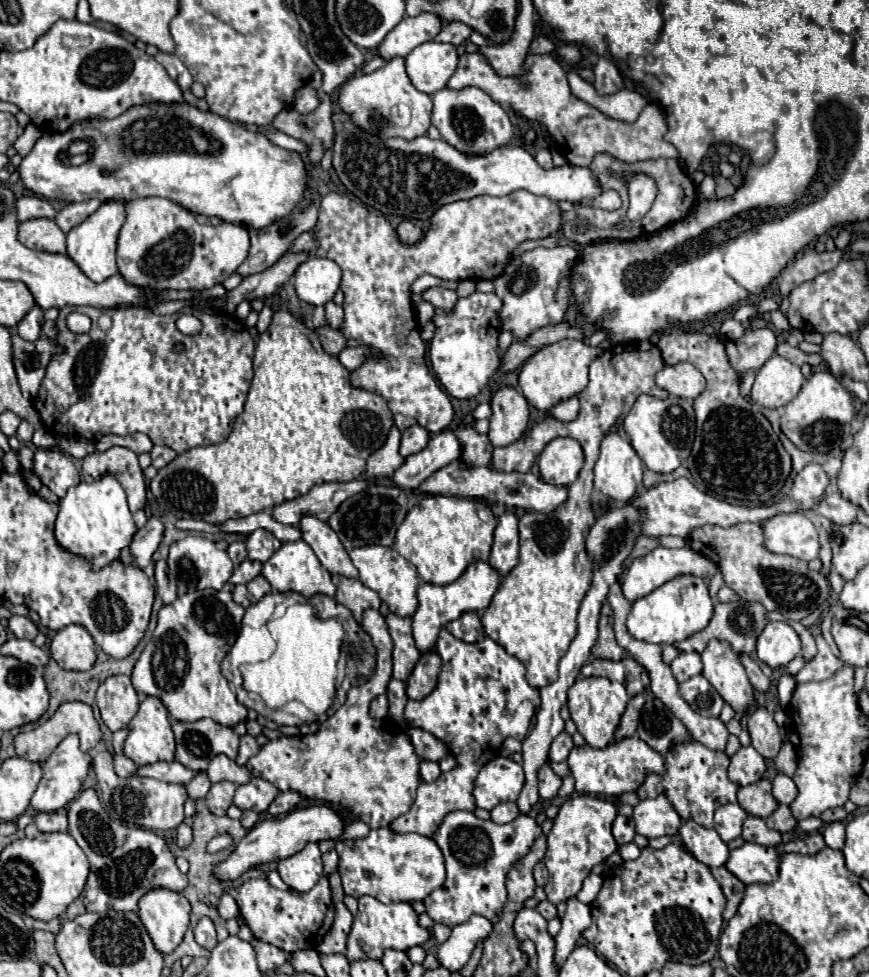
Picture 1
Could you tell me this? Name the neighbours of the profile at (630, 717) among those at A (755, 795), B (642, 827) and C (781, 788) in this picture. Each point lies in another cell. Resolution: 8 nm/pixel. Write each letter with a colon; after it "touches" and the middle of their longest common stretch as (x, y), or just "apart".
A: apart
B: apart
C: apart

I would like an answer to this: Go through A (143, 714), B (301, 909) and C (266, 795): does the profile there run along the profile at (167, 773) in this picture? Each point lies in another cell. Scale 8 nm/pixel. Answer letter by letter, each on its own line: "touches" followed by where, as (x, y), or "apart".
A: touches (155, 762)
B: apart
C: apart

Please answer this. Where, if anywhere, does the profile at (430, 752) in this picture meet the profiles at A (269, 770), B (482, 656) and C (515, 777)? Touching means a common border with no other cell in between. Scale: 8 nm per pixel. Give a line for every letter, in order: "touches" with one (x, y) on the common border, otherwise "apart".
A: touches (411, 745)
B: touches (432, 735)
C: apart

